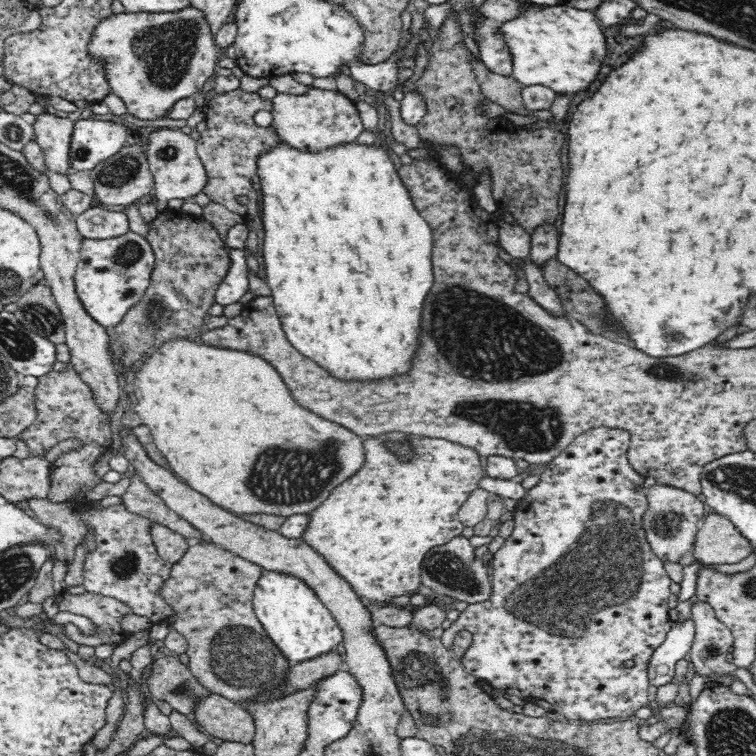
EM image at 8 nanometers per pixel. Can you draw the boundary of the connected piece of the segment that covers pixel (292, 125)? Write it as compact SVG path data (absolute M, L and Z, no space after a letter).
M310 87L306 94L280 94L272 100L274 132L288 145L302 151L317 151L338 143L350 142L358 138L365 129L357 104L346 94Z

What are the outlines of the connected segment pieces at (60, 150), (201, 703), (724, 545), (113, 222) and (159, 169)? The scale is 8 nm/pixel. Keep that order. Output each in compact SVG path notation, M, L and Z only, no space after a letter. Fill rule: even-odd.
M44 111L32 124L36 144L42 149L50 172L68 175L68 149L75 122Z
M208 693L195 700L194 724L211 738L252 742L253 718L240 706L223 696Z
M711 512L698 524L691 554L704 565L736 564L755 551L729 518Z
M90 207L74 217L80 234L86 238L114 238L130 232L128 217L123 212Z
M155 128L145 139L145 155L149 171L154 178L152 195L158 211L167 208L169 200L192 197L202 192L206 184L206 171L197 153L197 140L180 131L180 128Z

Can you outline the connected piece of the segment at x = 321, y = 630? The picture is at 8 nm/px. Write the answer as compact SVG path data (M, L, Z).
M264 570L257 581L253 594L255 615L292 666L326 654L343 641L341 628L334 615L325 608L316 592L304 583L304 579Z

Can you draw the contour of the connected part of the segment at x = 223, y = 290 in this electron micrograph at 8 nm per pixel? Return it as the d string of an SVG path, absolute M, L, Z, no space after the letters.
M230 249L230 268L228 274L223 278L215 297L216 302L224 307L227 304L238 302L248 292L250 286L251 269L244 259L243 250Z

